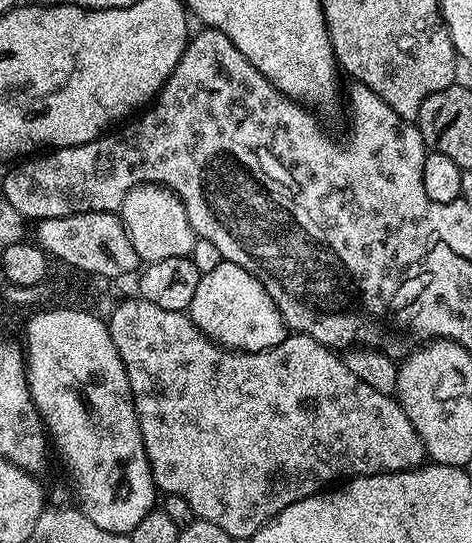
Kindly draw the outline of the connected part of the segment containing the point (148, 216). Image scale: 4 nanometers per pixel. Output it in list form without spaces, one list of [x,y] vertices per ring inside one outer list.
[[[156,183],[131,188],[119,214],[121,224],[127,229],[127,237],[131,237],[131,245],[135,247],[142,264],[164,261],[167,257],[189,256],[198,239],[191,229],[191,221],[187,221],[187,213],[177,194],[167,187],[158,187]]]

